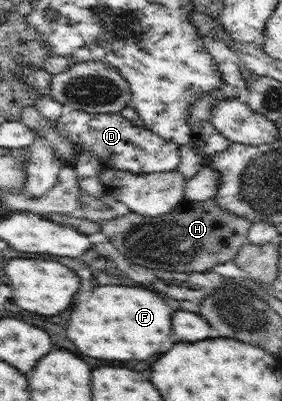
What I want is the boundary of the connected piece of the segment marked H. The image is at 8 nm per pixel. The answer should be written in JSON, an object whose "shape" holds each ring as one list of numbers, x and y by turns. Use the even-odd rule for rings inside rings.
{"shape":[[210,198,207,200,184,199,172,211,148,217,130,211,101,224,101,234,120,249,136,265,142,259,152,259,152,269,166,269,168,272,192,273,210,270,216,263,234,259,247,242,251,221,230,213]]}

